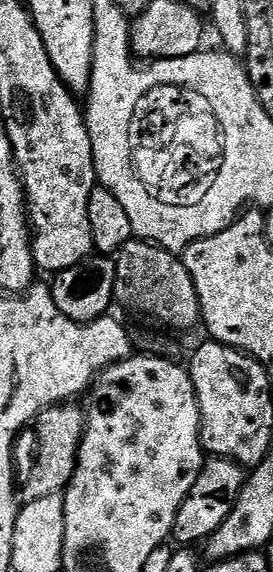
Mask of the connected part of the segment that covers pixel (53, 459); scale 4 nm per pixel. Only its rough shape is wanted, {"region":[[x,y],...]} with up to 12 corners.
{"region":[[76,402],[45,408],[34,421],[40,457],[24,504],[71,484],[86,431]]}

